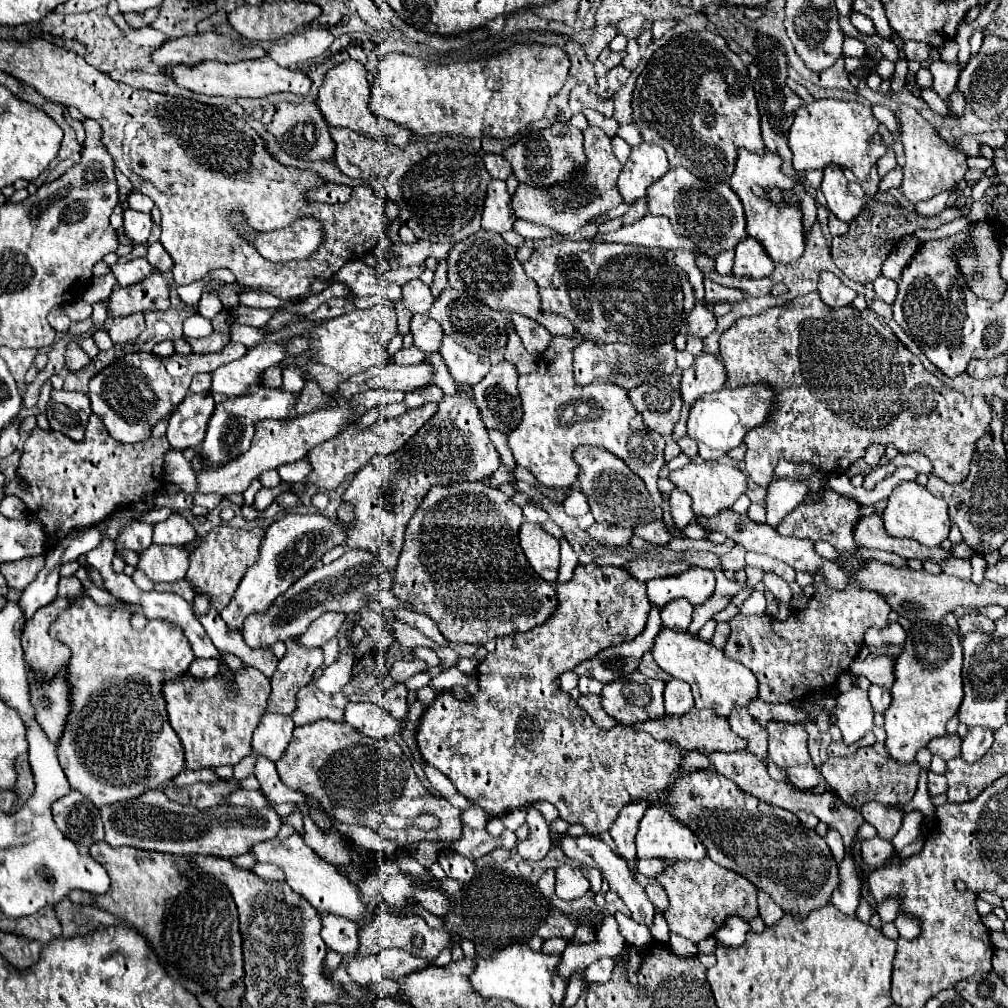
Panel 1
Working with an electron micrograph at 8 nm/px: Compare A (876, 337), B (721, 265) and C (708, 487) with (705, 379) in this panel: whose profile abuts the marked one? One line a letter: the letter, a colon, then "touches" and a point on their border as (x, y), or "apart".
A: touches (724, 370)
B: apart
C: apart

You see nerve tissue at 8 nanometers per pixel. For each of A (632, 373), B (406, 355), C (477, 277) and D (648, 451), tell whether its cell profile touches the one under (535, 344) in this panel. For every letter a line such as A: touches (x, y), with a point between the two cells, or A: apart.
A: apart
B: apart
C: touches (533, 320)
D: touches (547, 347)

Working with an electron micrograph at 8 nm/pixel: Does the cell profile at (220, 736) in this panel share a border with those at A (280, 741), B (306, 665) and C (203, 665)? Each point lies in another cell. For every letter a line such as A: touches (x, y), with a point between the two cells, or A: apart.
A: touches (254, 731)
B: touches (269, 694)
C: touches (200, 679)

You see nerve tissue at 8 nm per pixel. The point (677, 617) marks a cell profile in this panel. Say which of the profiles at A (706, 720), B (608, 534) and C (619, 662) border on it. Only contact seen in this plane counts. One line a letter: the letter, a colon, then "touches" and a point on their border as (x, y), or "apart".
A: apart
B: apart
C: touches (659, 617)

